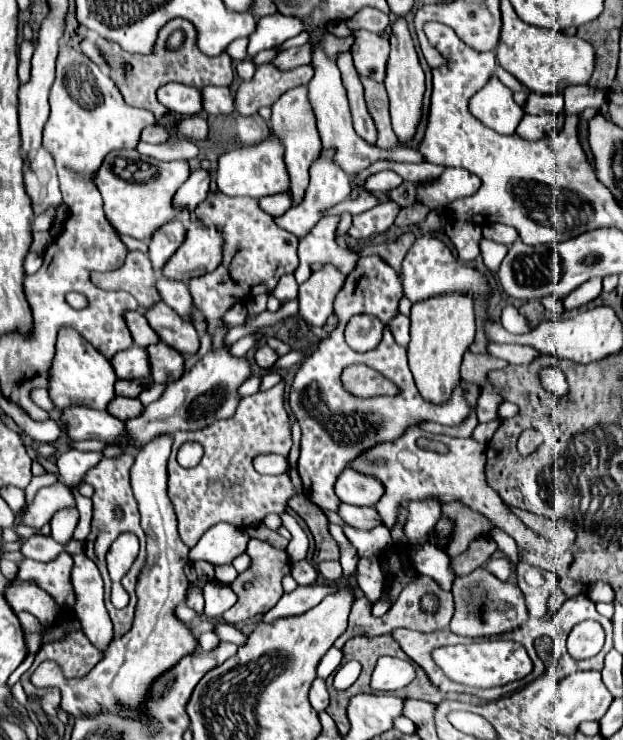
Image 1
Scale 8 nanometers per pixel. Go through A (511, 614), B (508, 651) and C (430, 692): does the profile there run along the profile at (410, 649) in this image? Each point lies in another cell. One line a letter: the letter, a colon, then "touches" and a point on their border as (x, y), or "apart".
A: touches (459, 635)
B: touches (438, 665)
C: touches (428, 677)

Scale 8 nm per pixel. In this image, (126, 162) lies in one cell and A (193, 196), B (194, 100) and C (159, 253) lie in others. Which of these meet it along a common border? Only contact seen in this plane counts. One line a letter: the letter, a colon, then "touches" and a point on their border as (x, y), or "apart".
A: touches (176, 191)
B: apart
C: touches (165, 225)

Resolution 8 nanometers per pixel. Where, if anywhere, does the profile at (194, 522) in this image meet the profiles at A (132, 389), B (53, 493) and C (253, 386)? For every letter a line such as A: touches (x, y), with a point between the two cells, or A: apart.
A: apart
B: apart
C: touches (250, 394)

